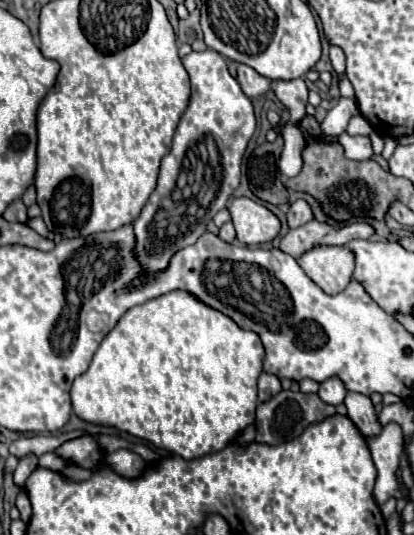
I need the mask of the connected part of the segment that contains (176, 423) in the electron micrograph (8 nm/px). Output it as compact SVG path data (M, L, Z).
M171 291L131 307L109 331L89 369L73 381L73 411L87 423L115 427L183 459L199 459L225 449L255 423L257 377L263 355L259 335L239 329L233 319L199 303L193 295Z

